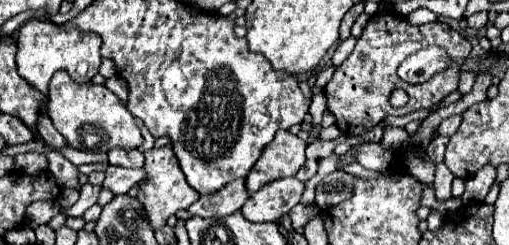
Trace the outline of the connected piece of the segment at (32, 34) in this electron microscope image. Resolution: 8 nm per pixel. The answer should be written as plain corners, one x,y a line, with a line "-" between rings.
28,20
18,30
18,52
16,52
16,66
18,74
28,80
36,90
42,94
48,92
50,78
56,70
66,70
72,80
76,82
90,82
100,68
102,56
100,56
100,36
94,32
80,32
78,28
58,28
58,24
52,24
48,20

